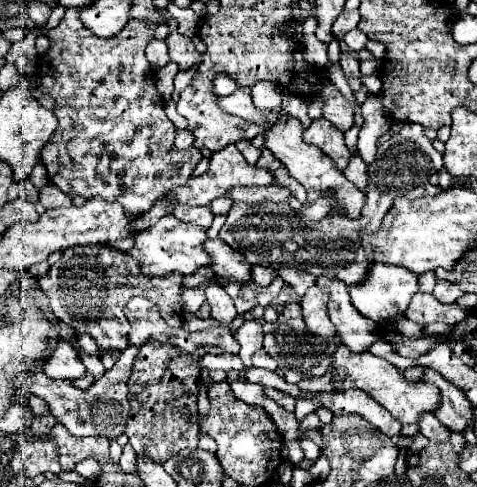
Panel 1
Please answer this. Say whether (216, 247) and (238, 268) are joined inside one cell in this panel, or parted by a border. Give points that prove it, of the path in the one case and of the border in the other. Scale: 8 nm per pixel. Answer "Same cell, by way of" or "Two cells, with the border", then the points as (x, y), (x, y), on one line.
Same cell, by way of (227, 259)

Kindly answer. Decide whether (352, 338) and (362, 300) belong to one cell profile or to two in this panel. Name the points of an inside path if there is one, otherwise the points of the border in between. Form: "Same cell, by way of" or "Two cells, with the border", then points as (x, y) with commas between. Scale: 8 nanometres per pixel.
Two cells, with the border (348, 287), (352, 305), (355, 306), (355, 308), (364, 317), (370, 318), (372, 321), (381, 324)

